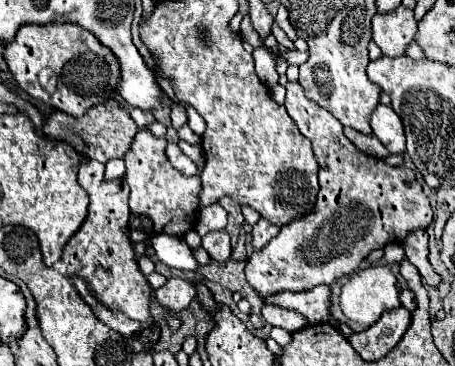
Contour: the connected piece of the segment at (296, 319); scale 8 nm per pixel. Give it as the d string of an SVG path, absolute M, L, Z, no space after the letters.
M265 304L263 306L263 318L273 324L273 326L279 326L283 330L289 330L291 334L301 330L303 326L309 326L307 324L307 318L303 318L303 314L297 314L293 310L285 310L285 308L279 308L275 304Z

